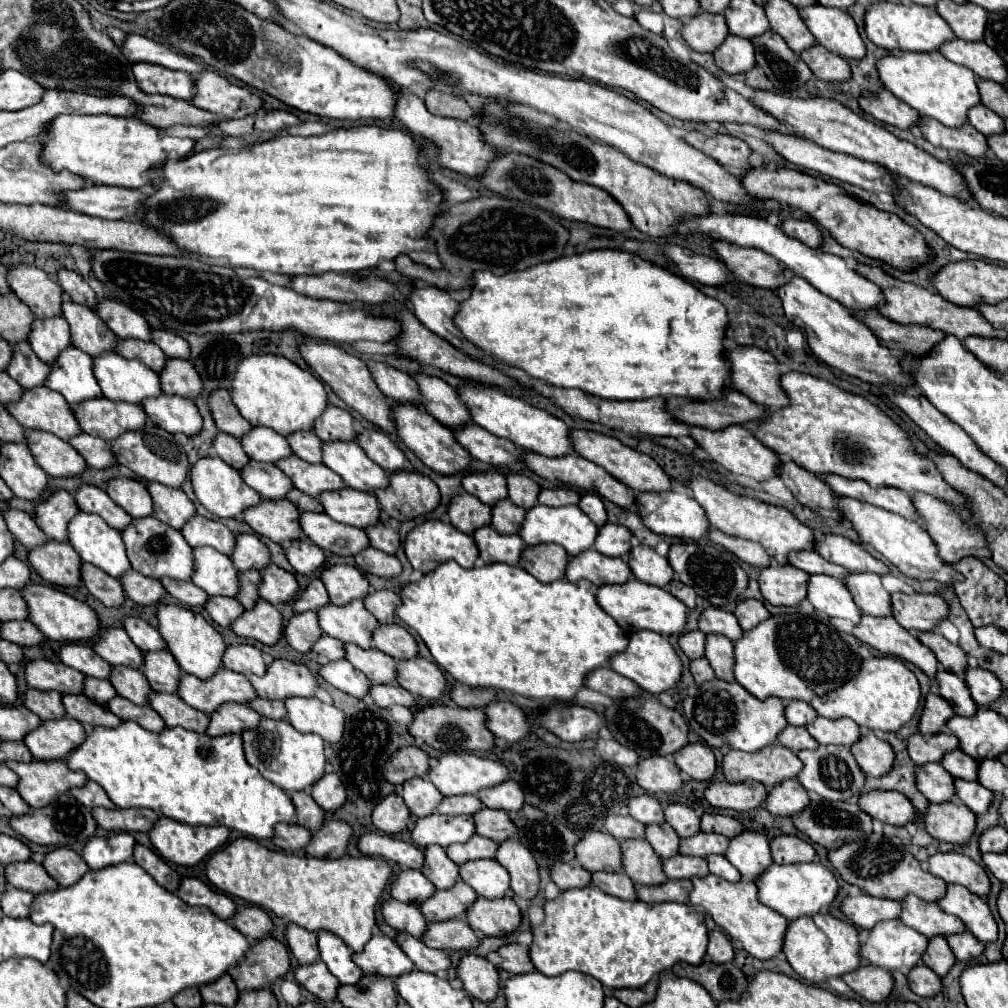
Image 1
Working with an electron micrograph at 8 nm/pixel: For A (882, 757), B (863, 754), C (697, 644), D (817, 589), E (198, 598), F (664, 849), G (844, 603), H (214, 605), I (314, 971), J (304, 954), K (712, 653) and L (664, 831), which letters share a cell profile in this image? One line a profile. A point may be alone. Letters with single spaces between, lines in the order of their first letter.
A B
C
D G
E
F L
H
I
J
K

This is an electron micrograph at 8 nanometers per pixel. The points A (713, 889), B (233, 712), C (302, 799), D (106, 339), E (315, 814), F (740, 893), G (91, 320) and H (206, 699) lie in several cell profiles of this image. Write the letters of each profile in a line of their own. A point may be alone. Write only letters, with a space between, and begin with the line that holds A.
A F
B
C E
D G
H

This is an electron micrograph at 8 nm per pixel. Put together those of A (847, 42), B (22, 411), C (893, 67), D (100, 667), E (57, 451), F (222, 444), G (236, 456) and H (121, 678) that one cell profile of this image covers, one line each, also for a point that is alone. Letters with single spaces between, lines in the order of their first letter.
A
B
C
D
E
F G
H

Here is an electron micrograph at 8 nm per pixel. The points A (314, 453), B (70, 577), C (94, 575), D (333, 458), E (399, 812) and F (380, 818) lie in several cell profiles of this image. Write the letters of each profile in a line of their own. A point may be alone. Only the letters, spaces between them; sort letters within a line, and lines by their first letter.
A
B
C
D
E F

